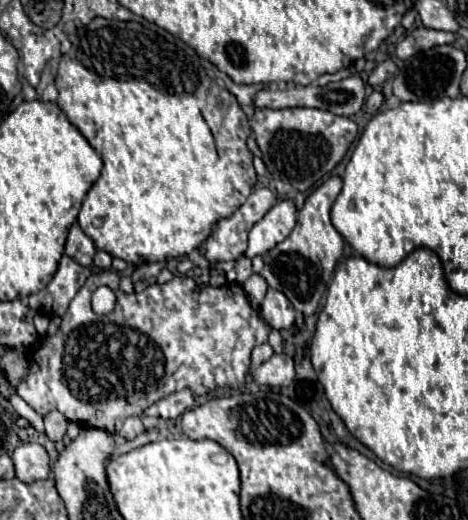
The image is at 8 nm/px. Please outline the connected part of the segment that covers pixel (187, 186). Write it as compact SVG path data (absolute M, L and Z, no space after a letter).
M93 19L87 27L83 27L81 35L77 37L77 43L73 45L73 49L69 53L65 53L59 61L59 71L55 77L55 87L59 91L57 97L57 105L59 109L67 115L67 119L85 135L85 139L89 141L89 145L99 153L101 151L101 159L103 159L103 171L101 177L95 181L95 185L89 189L89 193L85 195L85 201L81 205L79 211L79 227L85 231L85 235L89 235L95 243L97 249L107 251L113 257L119 257L131 265L141 265L141 263L153 263L153 261L165 261L171 257L181 257L183 253L189 255L193 249L197 249L211 233L211 227L223 219L225 215L231 215L241 203L245 203L245 199L249 197L257 175L253 169L253 155L247 149L247 137L251 135L249 129L249 121L243 113L243 109L239 107L237 99L223 87L219 87L213 79L209 79L209 75L205 73L205 69L199 63L197 53L187 47L181 41L169 43L163 37L159 39L159 35L153 35L153 31L145 29L141 23L125 23L125 21L107 21L107 19Z

